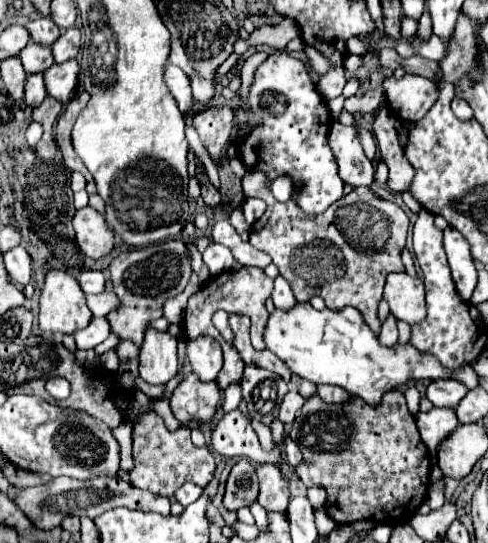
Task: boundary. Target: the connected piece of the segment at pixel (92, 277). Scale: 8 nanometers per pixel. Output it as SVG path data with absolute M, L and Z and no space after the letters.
M82 271L78 283L84 293L100 293L104 289L104 273L102 271Z

